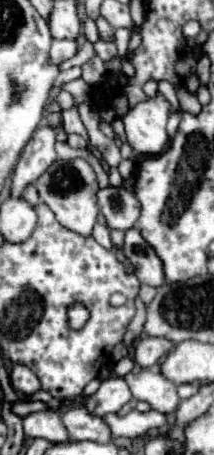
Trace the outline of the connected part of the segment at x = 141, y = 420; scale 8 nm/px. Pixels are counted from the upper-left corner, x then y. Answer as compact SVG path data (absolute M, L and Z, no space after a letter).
M130 410L126 416L116 416L116 414L108 414L106 416L106 424L110 424L112 436L114 438L138 438L144 436L148 430L152 428L162 428L168 426L170 422L168 414L162 414L158 410L148 410L148 412L138 412L138 410Z

